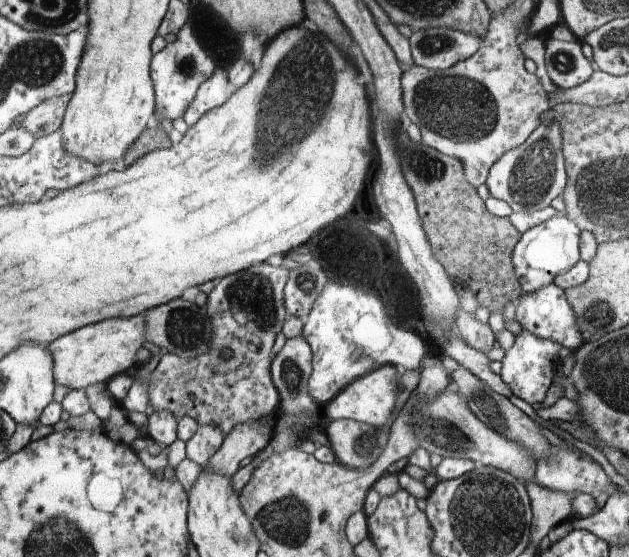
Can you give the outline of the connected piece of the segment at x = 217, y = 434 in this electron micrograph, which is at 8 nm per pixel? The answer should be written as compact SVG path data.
M207 424L186 442L187 457L200 466L206 466L225 442L221 428Z

